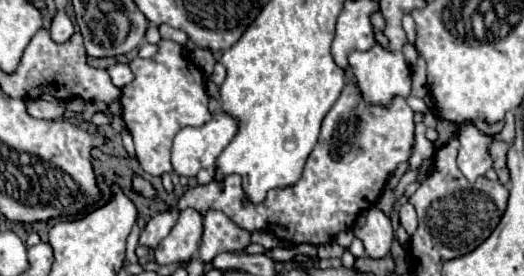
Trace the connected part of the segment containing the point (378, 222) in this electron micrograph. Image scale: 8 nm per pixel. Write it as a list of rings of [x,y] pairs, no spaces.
[[[370,209],[366,217],[366,225],[356,229],[354,233],[364,241],[368,257],[382,259],[390,253],[390,245],[394,241],[394,229],[390,219],[382,211]]]

